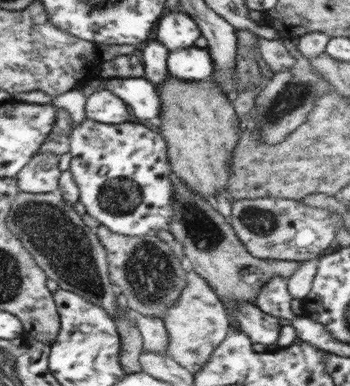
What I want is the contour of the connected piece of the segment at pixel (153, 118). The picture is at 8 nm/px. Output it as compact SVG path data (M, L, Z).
M145 78L104 79L102 89L112 91L126 102L133 119L155 125L161 117L162 102L154 85Z

